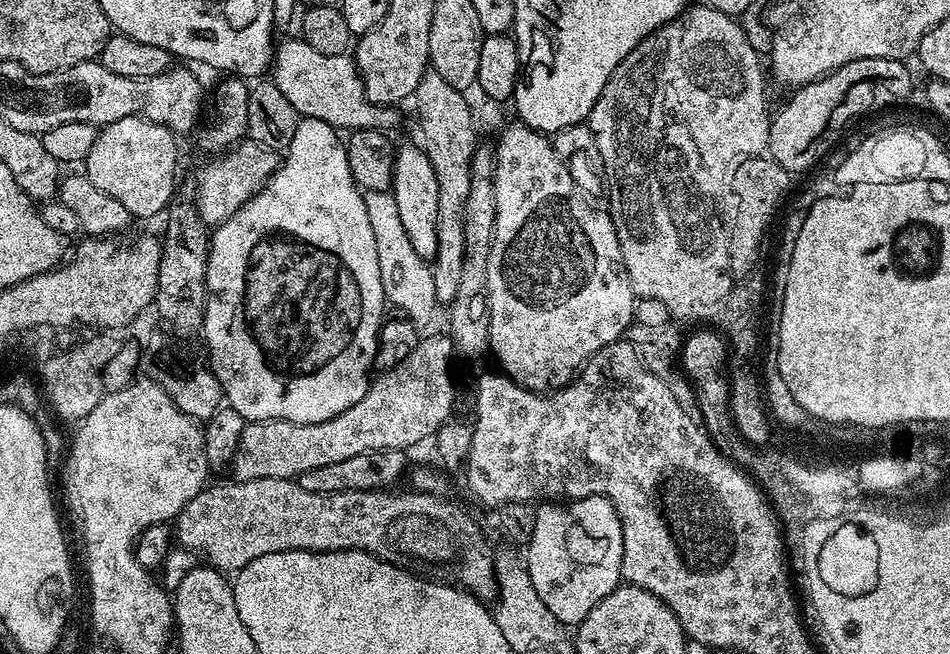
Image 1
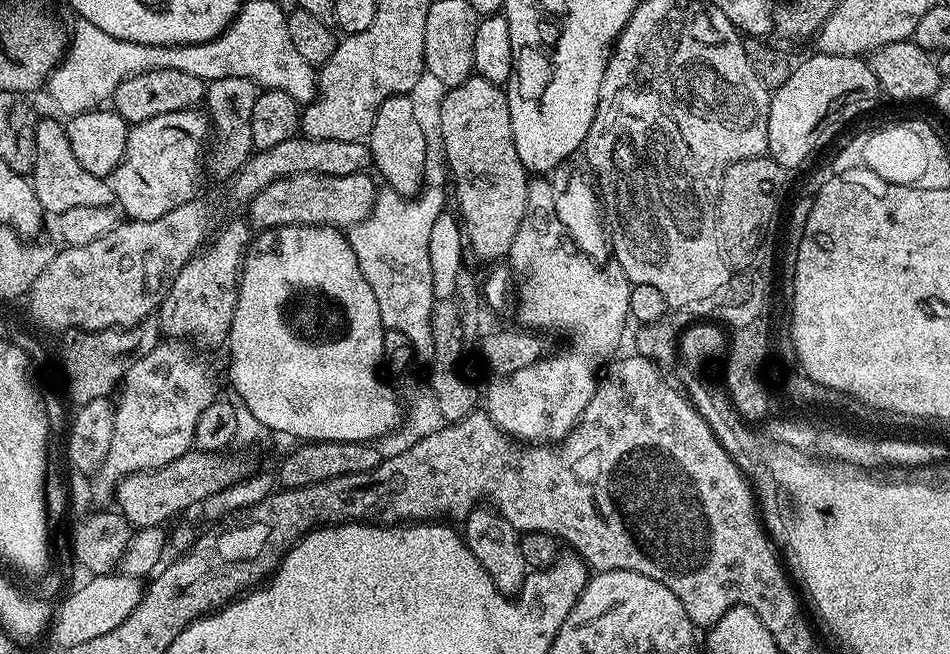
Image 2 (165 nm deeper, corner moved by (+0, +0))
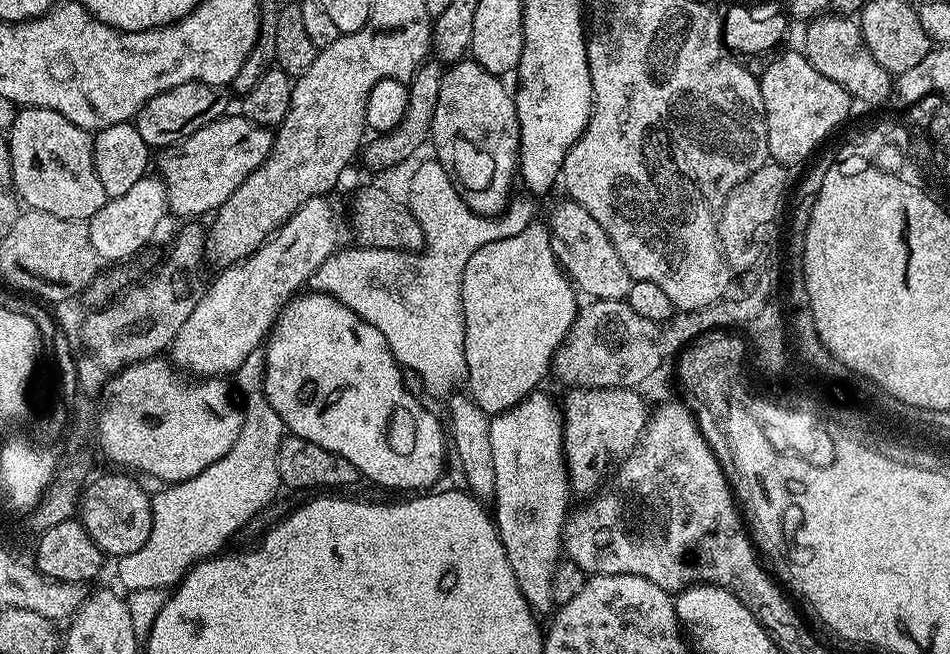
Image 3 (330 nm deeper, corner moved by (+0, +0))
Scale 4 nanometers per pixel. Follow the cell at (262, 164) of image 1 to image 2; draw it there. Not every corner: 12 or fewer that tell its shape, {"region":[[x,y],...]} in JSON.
{"region":[[368,172],[270,182],[247,205],[257,229],[353,228],[371,214]]}

